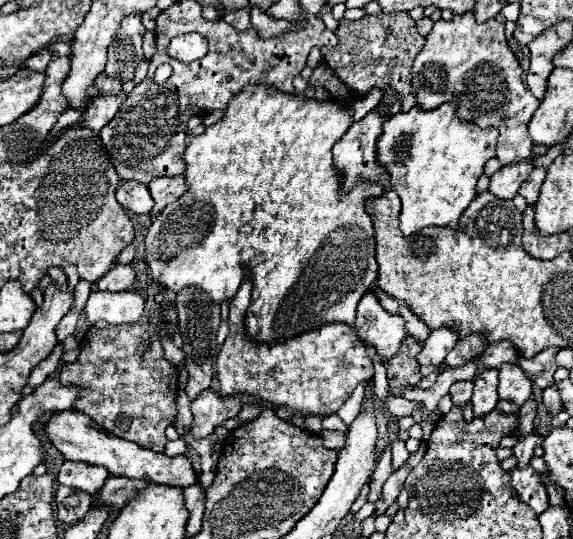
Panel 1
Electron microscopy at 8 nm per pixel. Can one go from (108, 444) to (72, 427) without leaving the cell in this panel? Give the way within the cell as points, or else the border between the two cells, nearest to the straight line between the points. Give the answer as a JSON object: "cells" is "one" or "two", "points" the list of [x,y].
{"cells":"one","points":[[90,437]]}

